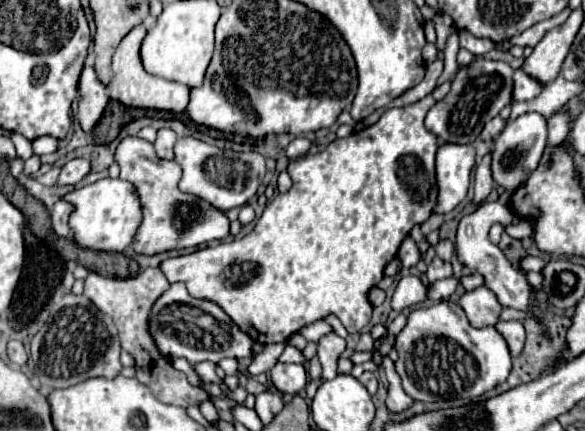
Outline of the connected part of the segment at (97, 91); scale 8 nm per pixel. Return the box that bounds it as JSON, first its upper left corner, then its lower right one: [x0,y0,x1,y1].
[78,67,110,133]

